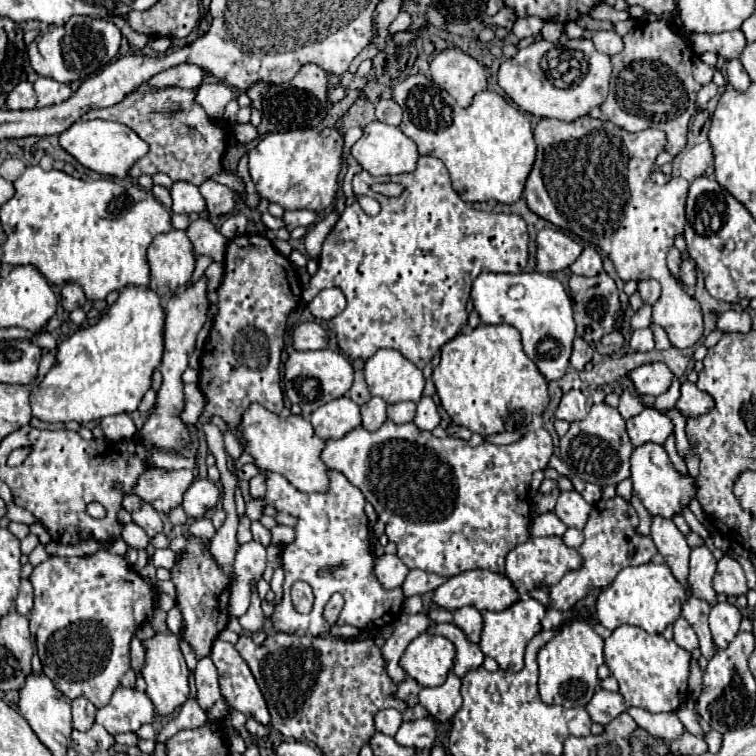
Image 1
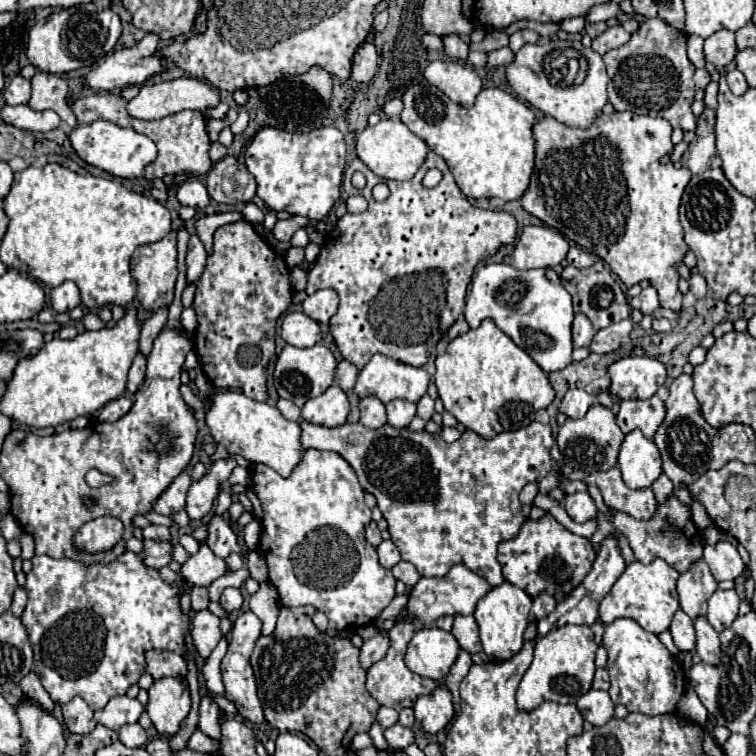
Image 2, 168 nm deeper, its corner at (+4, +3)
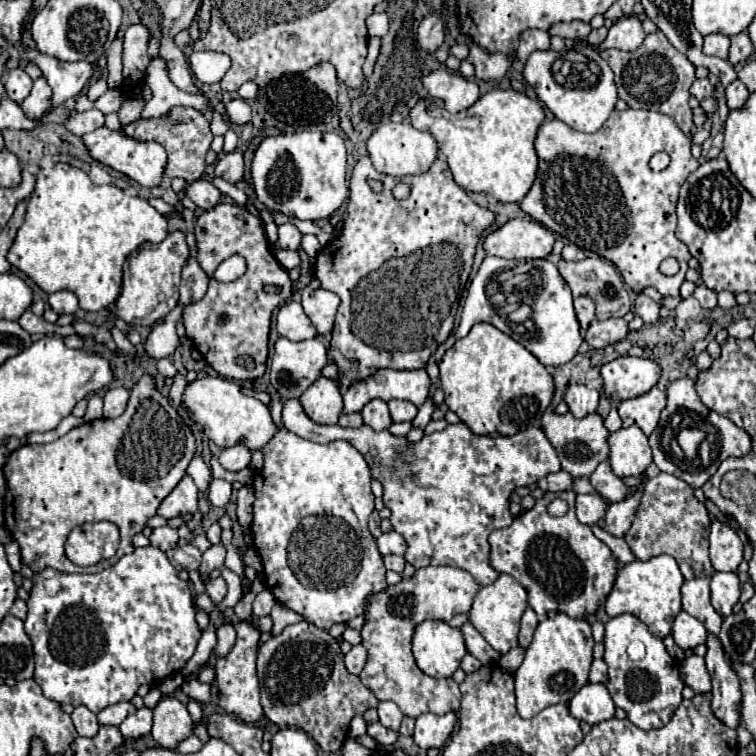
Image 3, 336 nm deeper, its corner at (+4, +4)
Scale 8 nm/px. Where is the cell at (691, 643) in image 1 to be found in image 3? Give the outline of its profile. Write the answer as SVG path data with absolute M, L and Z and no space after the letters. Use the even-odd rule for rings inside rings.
M680 611L674 619L674 625L672 625L672 637L676 641L678 647L682 647L684 651L686 649L694 649L702 643L706 643L706 629L704 625L694 619L692 615L688 615L686 611Z

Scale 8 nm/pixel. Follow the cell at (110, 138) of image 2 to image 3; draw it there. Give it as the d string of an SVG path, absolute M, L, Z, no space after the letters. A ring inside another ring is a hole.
M98 127L96 131L86 133L82 139L84 139L84 145L88 147L92 159L100 161L102 165L108 165L108 167L124 173L126 177L134 179L136 183L140 183L144 187L156 187L160 183L162 171L166 167L166 151L162 145L158 145L154 141L138 141L134 137L122 135L108 127Z

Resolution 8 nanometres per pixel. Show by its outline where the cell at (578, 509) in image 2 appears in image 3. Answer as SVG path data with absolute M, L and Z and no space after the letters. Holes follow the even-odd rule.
M576 495L576 517L584 525L594 525L604 517L606 503L598 495Z

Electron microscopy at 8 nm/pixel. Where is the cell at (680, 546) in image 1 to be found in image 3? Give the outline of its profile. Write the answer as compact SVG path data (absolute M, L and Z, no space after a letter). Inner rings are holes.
M604 461L596 467L596 471L590 475L590 483L596 487L596 491L606 497L608 501L622 501L622 497L626 497L626 493L630 493L630 485L626 485L620 477L616 477L610 469L610 463Z

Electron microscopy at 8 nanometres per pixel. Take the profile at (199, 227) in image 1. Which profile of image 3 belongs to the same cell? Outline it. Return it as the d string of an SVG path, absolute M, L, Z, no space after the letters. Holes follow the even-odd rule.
M188 233L186 241L190 245L190 257L188 257L188 263L182 269L180 303L190 305L190 303L202 299L202 295L206 293L206 289L208 289L208 275L202 271L198 261L194 261L194 249L198 249L196 241L194 241L194 233Z

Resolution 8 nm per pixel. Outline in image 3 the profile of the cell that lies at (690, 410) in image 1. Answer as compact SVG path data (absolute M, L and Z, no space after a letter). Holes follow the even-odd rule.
M682 377L682 379L676 379L668 385L668 405L666 409L662 411L660 415L660 421L658 421L658 429L652 431L650 435L650 447L652 447L652 453L654 453L654 463L660 471L664 473L670 473L670 475L676 475L680 479L684 479L692 489L696 487L702 487L718 469L718 465L728 459L728 457L744 457L746 453L750 453L752 449L752 441L750 441L750 435L740 429L738 425L734 425L730 419L706 409L696 393L696 387L694 387L694 381L690 377ZM686 427L696 427L700 431L706 433L704 441L700 443L698 447L698 461L692 461L692 459L686 459L684 451L678 447L668 447L668 441L674 437L678 437L678 433Z

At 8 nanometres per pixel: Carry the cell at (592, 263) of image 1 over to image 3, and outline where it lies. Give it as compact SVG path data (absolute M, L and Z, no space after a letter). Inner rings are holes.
M566 243L564 251L562 251L562 259L566 259L566 261L582 261L582 259L586 259L586 255L574 243Z

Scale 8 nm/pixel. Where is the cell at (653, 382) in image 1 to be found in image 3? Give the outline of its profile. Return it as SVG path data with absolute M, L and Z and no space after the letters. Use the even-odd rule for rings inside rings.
M618 357L600 369L604 379L604 393L610 401L620 403L648 393L660 379L662 369L652 359Z

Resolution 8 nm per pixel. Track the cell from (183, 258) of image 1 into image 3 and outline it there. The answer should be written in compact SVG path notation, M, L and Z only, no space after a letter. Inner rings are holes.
M172 231L162 243L142 245L130 259L128 269L124 273L124 289L116 301L114 313L126 323L138 325L154 325L164 315L168 315L178 303L178 287L180 287L180 271L188 261L188 245L186 235L180 231Z

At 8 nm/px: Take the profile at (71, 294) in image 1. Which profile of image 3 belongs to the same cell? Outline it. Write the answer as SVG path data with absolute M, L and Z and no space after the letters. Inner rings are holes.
M66 289L52 293L48 303L50 303L52 311L56 311L58 315L62 315L62 313L76 313L76 309L78 309L78 297L72 291L66 291Z

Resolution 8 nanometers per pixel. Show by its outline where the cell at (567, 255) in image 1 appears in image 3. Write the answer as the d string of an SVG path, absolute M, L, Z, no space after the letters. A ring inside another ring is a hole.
M512 219L484 239L484 249L504 259L546 259L554 243L556 235L542 223Z

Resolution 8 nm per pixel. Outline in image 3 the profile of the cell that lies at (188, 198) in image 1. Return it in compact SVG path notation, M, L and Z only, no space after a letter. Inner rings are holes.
M198 179L198 181L190 183L190 185L186 185L184 193L196 203L196 207L200 207L204 211L218 205L220 195L222 195L210 181L204 181L204 179Z

